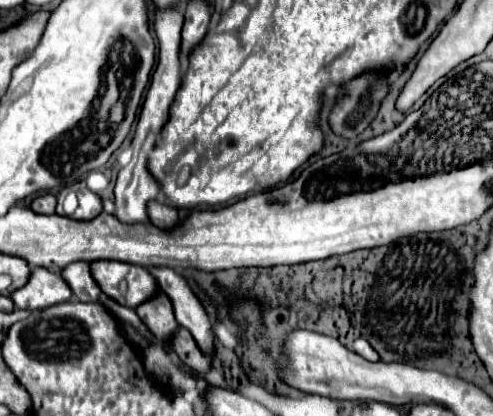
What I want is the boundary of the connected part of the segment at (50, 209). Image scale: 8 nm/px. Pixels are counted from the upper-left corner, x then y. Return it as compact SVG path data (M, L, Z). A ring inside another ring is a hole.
M43 193L43 195L39 195L37 199L33 199L31 209L33 209L35 213L41 213L41 215L53 215L53 213L55 213L55 205L57 205L55 195Z

